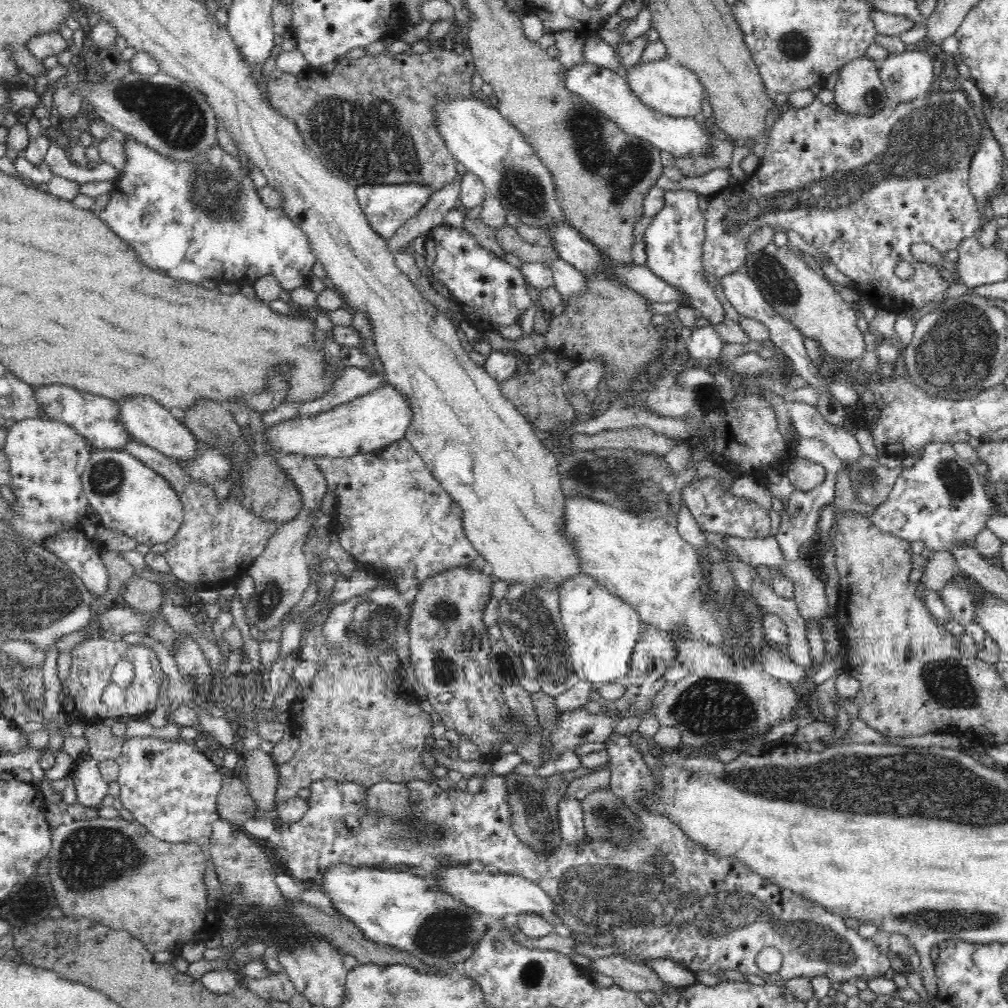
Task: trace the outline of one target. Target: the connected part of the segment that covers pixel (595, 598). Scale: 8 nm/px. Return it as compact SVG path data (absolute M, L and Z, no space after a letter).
M586 573L564 582L558 594L573 673L579 680L600 685L624 680L629 658L644 628L636 611Z

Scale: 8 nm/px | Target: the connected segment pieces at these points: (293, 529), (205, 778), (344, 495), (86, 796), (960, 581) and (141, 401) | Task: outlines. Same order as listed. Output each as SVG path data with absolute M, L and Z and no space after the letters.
M302 509L298 517L279 526L266 550L248 568L247 574L254 579L255 587L252 598L244 604L244 610L246 622L252 629L263 631L278 627L282 618L302 600L305 590L310 586L307 555L302 548L309 540L309 532L313 530L312 516Z
M130 736L123 741L115 761L119 764L119 799L150 834L171 843L194 843L210 837L212 824L219 819L217 798L228 773L194 743L156 736Z
M406 437L392 442L387 447L366 451L364 454L338 455L337 457L334 457L334 455L312 455L311 459L312 463L318 467L318 471L322 473L322 477L326 479L327 491L334 495L334 500L340 502L338 504L338 512L335 512L335 514L338 514L338 518L340 518L338 520L340 545L342 545L344 551L356 560L357 565L379 576L384 582L394 584L398 590L406 592L412 586L420 587L420 584L426 582L428 578L456 567L469 566L471 562L474 562L481 555L467 538L467 531L464 527L464 510L451 498L451 495L444 490L443 486L436 481L420 453Z
M89 754L75 759L72 774L77 802L84 807L98 808L100 802L109 794L109 782L100 772L100 760Z
M958 573L939 593L958 626L965 626L978 622L979 609L989 592L972 577Z
M134 398L134 400L124 400L120 403L122 407L122 421L126 425L126 429L134 435L134 438L140 443L165 454L171 461L188 461L194 463L198 458L198 448L200 448L200 440L192 433L192 429L184 422L178 421L172 414L170 409L162 408L158 402L154 402L152 398Z

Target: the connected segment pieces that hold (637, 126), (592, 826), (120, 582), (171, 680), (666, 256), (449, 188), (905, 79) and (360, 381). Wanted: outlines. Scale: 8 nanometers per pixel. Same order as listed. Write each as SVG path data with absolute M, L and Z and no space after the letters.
M589 63L580 64L567 70L566 85L568 85L568 89L576 91L578 95L582 95L582 99L590 101L596 109L604 111L604 114L608 115L613 122L616 122L619 128L622 128L622 130L632 134L634 137L648 141L653 148L666 150L666 152L671 152L673 156L678 156L678 158L698 158L698 156L710 158L712 156L712 150L714 150L716 142L714 142L714 132L710 128L702 126L692 115L682 115L682 118L677 118L676 115L653 111L628 88L625 77L620 71L609 70Z
M598 787L581 801L588 840L605 840L615 846L632 844L642 836L640 815L608 787Z
M102 551L101 552L102 560L104 561L104 567L107 568L108 580L107 580L107 589L104 591L104 594L101 596L100 602L108 602L108 608L110 604L115 603L118 598L122 598L121 595L125 592L126 584L136 575L134 567L130 565L124 557L120 556L118 553L113 551Z
M126 634L122 635L122 639L130 644L150 645L160 659L162 665L162 672L168 678L168 698L170 702L177 701L180 704L187 704L190 700L194 699L193 682L186 674L183 674L177 667L176 659L166 650L163 645L154 640L154 638L141 638L139 634Z
M667 190L664 194L664 208L654 216L643 238L646 244L646 267L658 278L680 287L690 297L690 306L701 312L705 323L720 326L726 324L725 308L715 295L714 287L710 287L705 278L706 272L701 257L704 227L705 218L702 210L698 208L697 192Z
M460 180L452 182L437 190L430 198L430 201L416 216L409 218L395 233L387 240L388 250L392 254L398 254L400 250L409 249L411 242L414 242L420 235L435 226L444 222L444 216L454 207L459 207L461 193Z
M921 50L904 51L880 62L880 78L891 104L910 102L933 91L934 60Z
M353 366L346 367L344 374L336 380L336 384L332 386L330 392L326 392L322 398L306 402L300 406L298 414L295 418L310 418L310 416L318 416L322 412L328 412L340 404L344 404L358 398L384 383L384 376L373 376L359 368Z

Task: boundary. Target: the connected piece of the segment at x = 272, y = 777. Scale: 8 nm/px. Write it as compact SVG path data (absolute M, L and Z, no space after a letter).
M256 749L244 754L249 767L246 773L248 796L254 801L257 810L270 812L276 804L276 785L278 784L278 771L273 756Z

